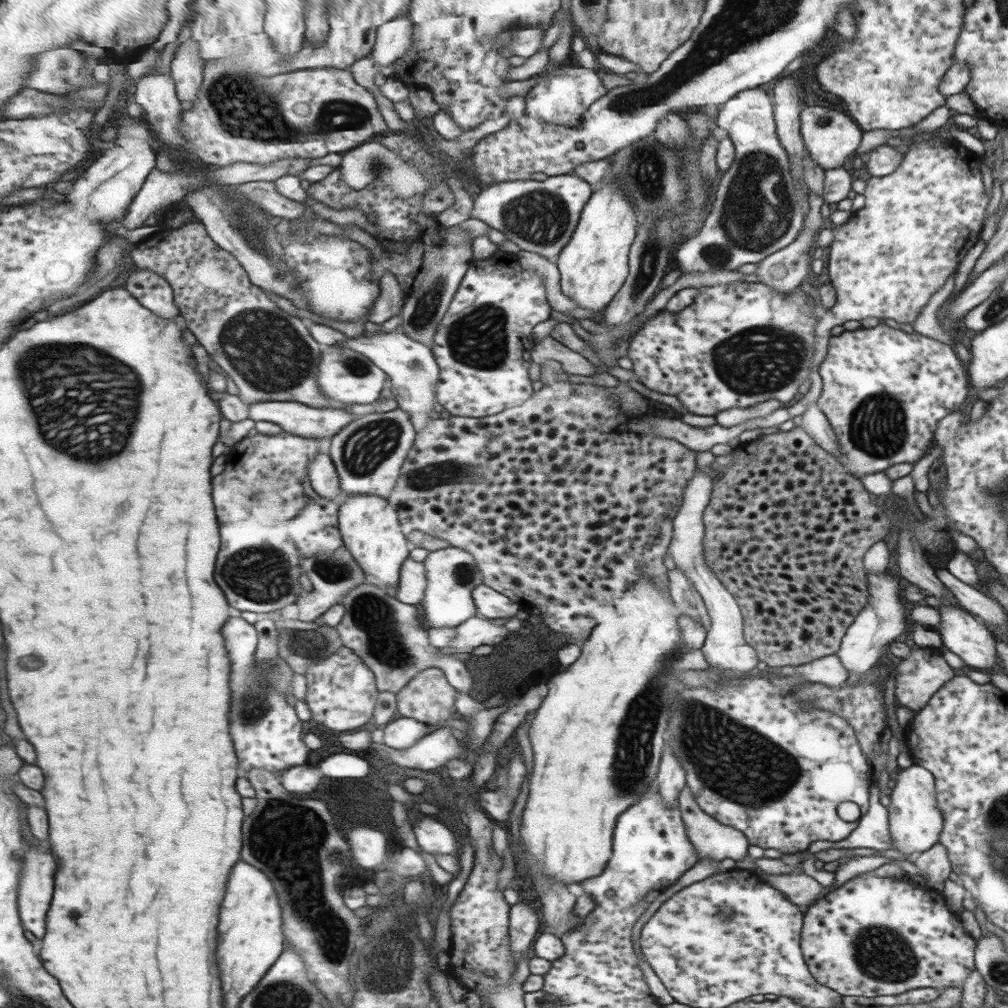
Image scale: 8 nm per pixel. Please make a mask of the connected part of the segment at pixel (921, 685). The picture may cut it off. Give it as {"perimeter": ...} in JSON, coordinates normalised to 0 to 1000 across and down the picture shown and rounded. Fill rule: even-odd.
{"perimeter":[[[908,640],[904,644],[904,650],[893,656],[889,661],[887,673],[889,674],[888,691],[893,696],[893,700],[904,702],[908,708],[920,700],[920,696],[924,694],[923,690],[939,679],[940,675],[944,675],[948,671],[948,667],[937,657],[937,653],[933,651],[931,645],[925,642],[915,643]]]}

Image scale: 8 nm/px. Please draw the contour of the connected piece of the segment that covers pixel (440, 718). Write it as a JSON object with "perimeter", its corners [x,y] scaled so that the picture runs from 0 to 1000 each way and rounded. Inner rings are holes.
{"perimeter":[[[424,663],[394,687],[394,704],[397,710],[411,711],[411,714],[421,718],[438,718],[452,706],[452,691],[453,685],[442,675],[439,666],[437,663]]]}

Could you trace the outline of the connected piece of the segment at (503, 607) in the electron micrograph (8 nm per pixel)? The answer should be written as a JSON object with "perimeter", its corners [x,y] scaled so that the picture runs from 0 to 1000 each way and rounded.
{"perimeter":[[[485,579],[471,581],[467,590],[473,609],[483,614],[510,612],[514,605],[519,604],[515,598],[496,589],[496,586]]]}

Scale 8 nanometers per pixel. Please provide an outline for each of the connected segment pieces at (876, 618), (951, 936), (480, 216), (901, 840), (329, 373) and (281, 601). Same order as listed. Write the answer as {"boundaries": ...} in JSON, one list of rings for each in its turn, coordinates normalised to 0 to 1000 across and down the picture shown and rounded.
{"boundaries":[[[[880,566],[865,568],[862,578],[863,597],[848,613],[847,619],[840,624],[840,629],[829,648],[842,668],[855,669],[859,665],[863,666],[863,663],[873,655],[877,643],[899,627],[899,601],[893,595],[893,588],[896,587],[896,583],[893,582],[891,573]]],[[[858,866],[854,869],[845,871],[843,874],[834,878],[825,885],[822,885],[817,891],[813,892],[806,898],[798,908],[797,923],[797,946],[804,957],[805,965],[817,978],[824,979],[831,986],[837,988],[857,988],[859,990],[872,989],[873,987],[890,987],[900,985],[902,982],[928,980],[935,982],[937,980],[952,980],[956,972],[962,968],[966,962],[966,942],[969,935],[964,933],[960,925],[956,925],[956,919],[948,907],[944,907],[934,884],[925,880],[905,877],[900,872],[873,871],[866,866]]],[[[567,172],[545,175],[541,180],[492,181],[476,187],[466,216],[477,218],[495,228],[517,248],[536,252],[540,257],[552,260],[560,244],[569,234],[578,207],[583,196],[586,196],[585,192],[585,183]]],[[[905,758],[901,763],[891,764],[886,772],[889,780],[885,783],[884,798],[880,801],[885,842],[907,850],[931,837],[938,817],[936,806],[932,804],[928,770],[919,761]]],[[[326,342],[320,349],[319,363],[317,363],[316,380],[319,389],[327,391],[329,397],[343,402],[357,402],[371,400],[375,397],[377,389],[381,386],[383,370],[376,363],[371,363],[369,358],[357,349],[337,342]]],[[[282,428],[280,431],[260,431],[257,430],[253,434],[243,435],[238,438],[238,442],[234,440],[234,444],[230,444],[230,452],[225,452],[226,466],[214,474],[214,502],[218,506],[218,518],[220,518],[220,527],[222,532],[222,546],[218,549],[218,569],[214,569],[218,581],[222,581],[222,587],[226,590],[229,600],[232,605],[237,608],[244,605],[244,607],[254,607],[259,611],[266,612],[268,609],[275,606],[283,606],[285,608],[291,607],[295,600],[295,597],[299,594],[299,591],[305,588],[304,583],[300,581],[298,573],[301,569],[301,555],[313,553],[315,549],[339,545],[343,540],[338,527],[337,518],[337,505],[340,500],[340,495],[333,494],[321,494],[315,489],[313,495],[306,492],[306,472],[309,474],[309,462],[311,458],[313,458],[314,451],[319,448],[326,448],[326,443],[329,442],[329,435],[327,436],[314,436],[297,434],[295,431],[290,431]]]]}

